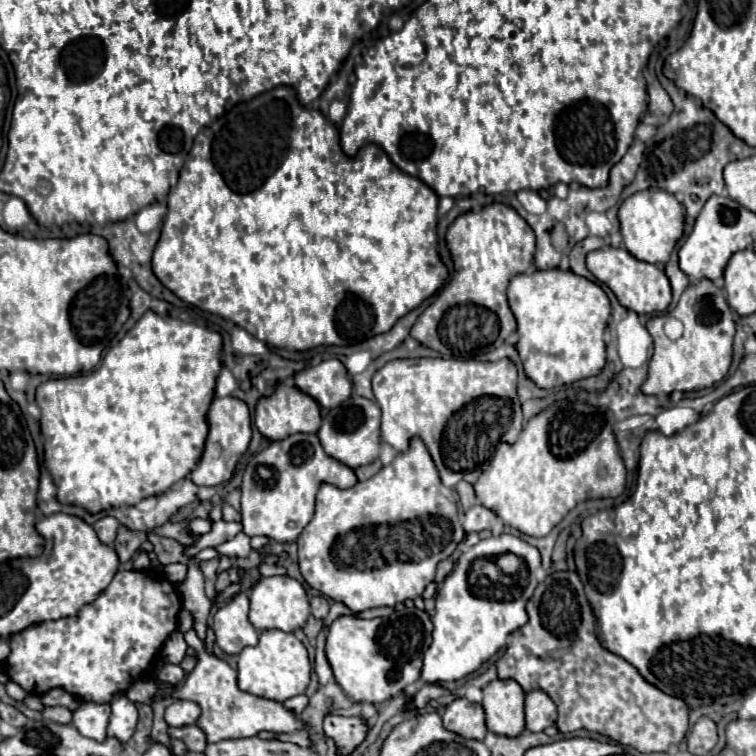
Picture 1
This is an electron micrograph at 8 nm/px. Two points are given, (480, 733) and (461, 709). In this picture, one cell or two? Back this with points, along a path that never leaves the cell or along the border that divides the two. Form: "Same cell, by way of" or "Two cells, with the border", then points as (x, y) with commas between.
Same cell, by way of (469, 723)

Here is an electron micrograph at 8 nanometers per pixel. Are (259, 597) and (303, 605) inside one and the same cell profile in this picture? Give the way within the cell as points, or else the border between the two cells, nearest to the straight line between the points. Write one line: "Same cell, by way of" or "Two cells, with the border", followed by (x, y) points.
Same cell, by way of (288, 612)

